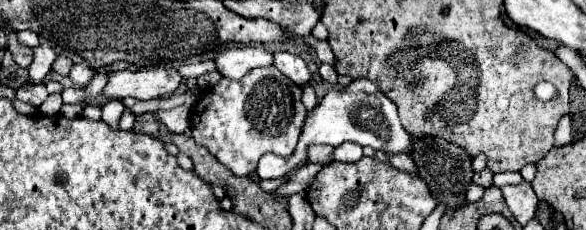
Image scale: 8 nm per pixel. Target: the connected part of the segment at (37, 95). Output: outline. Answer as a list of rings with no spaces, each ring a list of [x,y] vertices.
[[[25,85],[25,87],[17,89],[17,97],[21,101],[27,101],[27,103],[35,105],[35,107],[39,107],[47,99],[47,95],[49,93],[47,93],[45,85]]]

